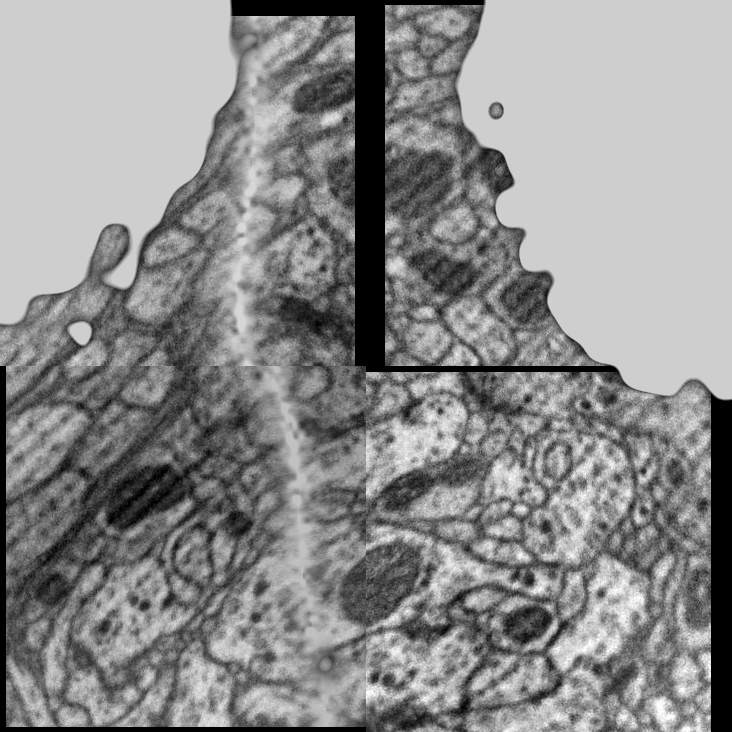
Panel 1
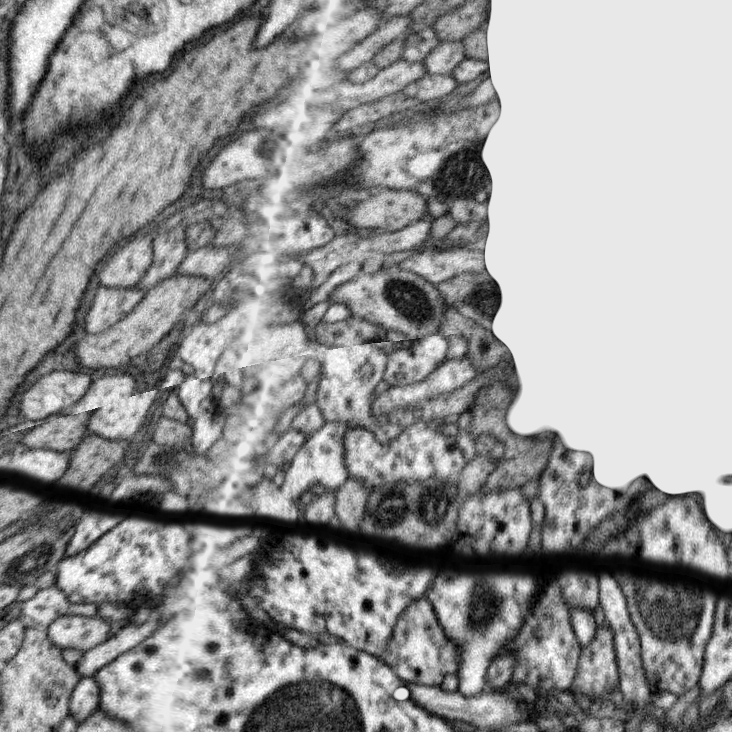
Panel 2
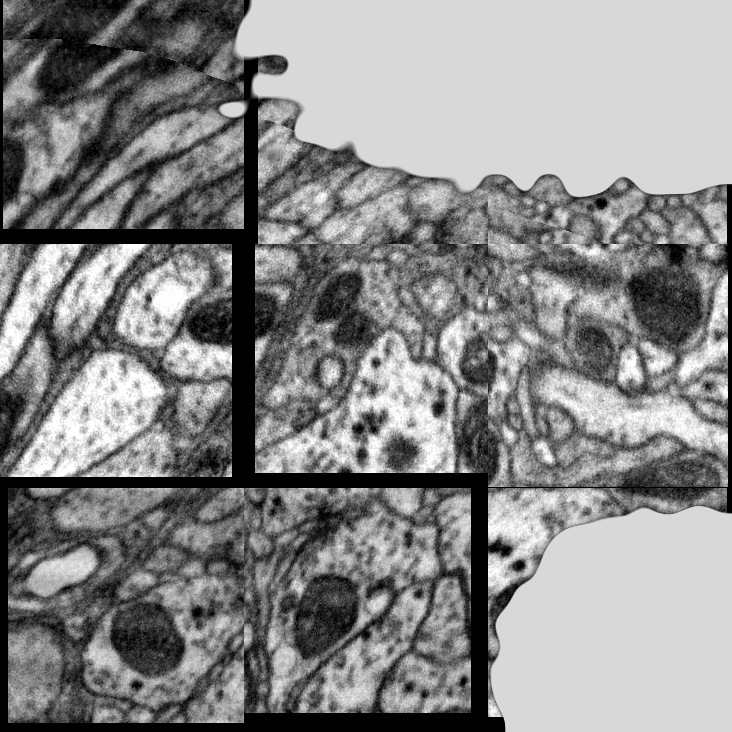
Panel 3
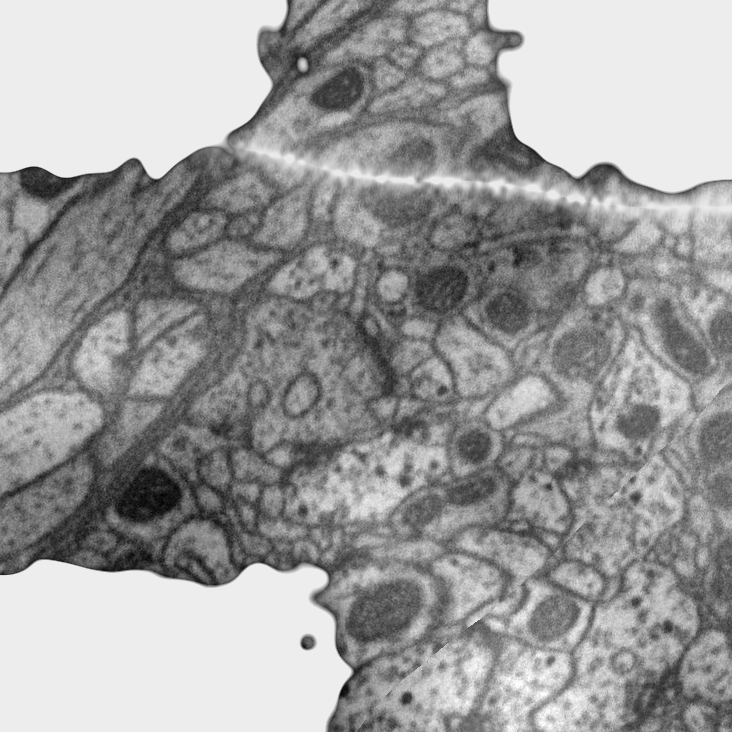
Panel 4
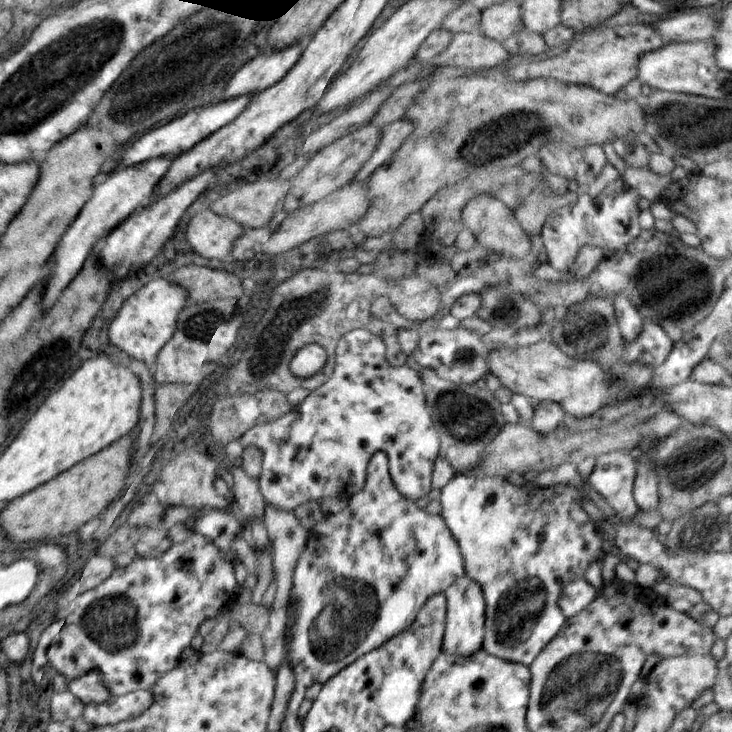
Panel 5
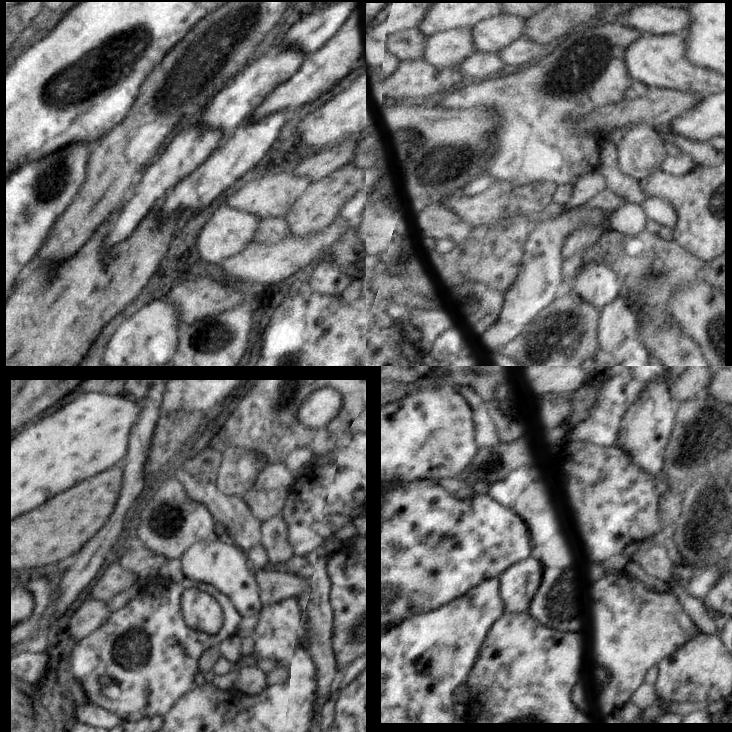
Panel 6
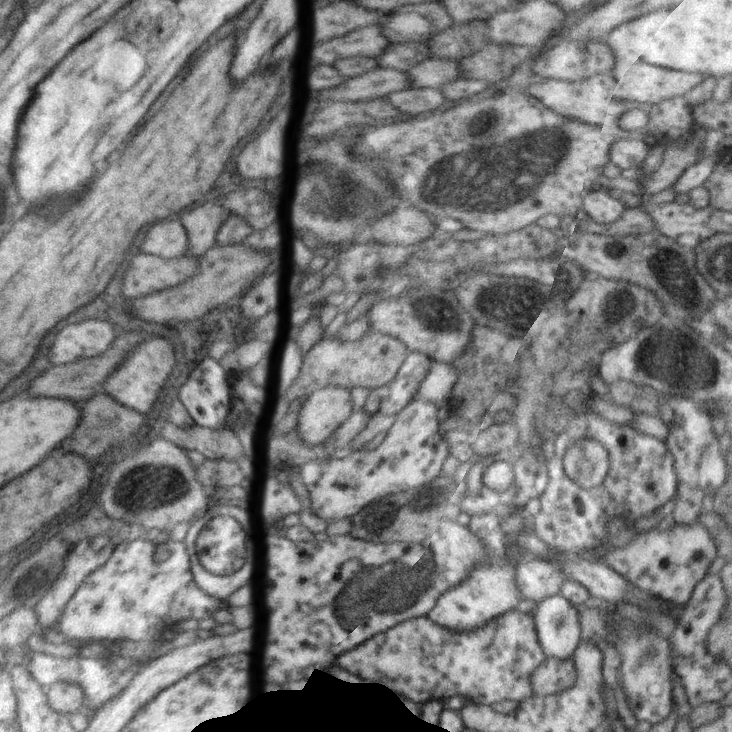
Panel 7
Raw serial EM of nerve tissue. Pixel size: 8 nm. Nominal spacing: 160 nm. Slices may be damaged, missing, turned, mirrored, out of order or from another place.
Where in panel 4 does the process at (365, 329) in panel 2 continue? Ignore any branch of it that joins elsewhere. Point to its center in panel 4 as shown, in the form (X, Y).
(407, 355)

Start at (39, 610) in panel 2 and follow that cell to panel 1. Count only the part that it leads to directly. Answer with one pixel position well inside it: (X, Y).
(85, 685)

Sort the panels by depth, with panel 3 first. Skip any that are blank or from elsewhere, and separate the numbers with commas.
3, 5, 6, 4, 1, 7, 2

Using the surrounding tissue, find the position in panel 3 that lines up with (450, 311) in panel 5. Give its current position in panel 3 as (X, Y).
(469, 291)

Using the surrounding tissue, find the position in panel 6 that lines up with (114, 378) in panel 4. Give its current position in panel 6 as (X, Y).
(130, 393)

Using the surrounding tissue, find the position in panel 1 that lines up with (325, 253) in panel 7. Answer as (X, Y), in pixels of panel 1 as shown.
(339, 237)

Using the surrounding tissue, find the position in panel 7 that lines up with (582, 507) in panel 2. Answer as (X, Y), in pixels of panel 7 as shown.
(585, 495)

